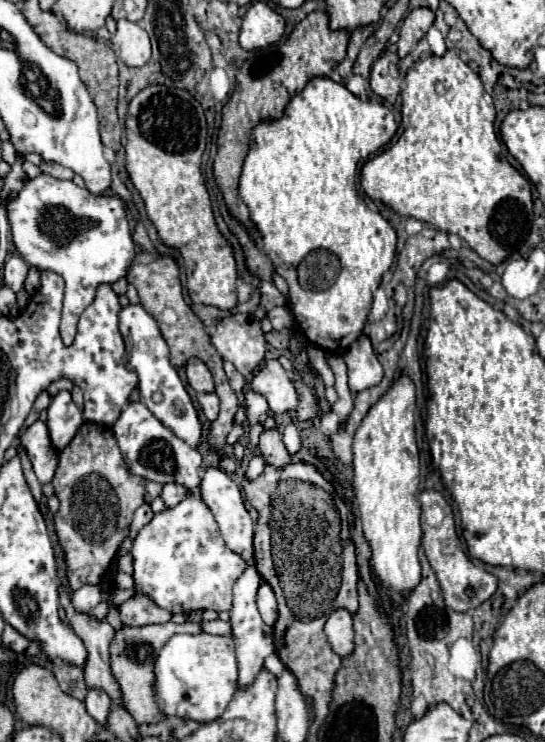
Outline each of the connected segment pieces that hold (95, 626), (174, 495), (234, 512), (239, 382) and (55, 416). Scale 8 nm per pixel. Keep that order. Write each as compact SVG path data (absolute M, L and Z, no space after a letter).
M60 586L60 606L66 610L70 628L78 632L78 638L84 642L84 648L88 652L84 668L86 686L106 690L112 702L118 704L120 690L110 674L110 660L108 660L108 644L110 638L114 636L114 628L108 624L108 620L94 620L94 616L90 616L88 612L78 612L70 600L70 594L62 586Z
M170 482L170 484L164 484L164 490L162 490L160 498L164 500L166 506L176 506L176 504L180 504L186 498L186 494L188 494L186 488L182 488L180 484Z
M206 468L202 472L202 484L200 484L200 496L204 500L204 504L212 510L220 532L224 536L224 542L230 550L238 552L250 566L254 566L254 550L252 550L252 536L254 536L254 524L252 518L248 514L248 510L244 508L244 500L240 494L240 488L236 486L236 482L230 480L230 476L222 470L222 468Z
M224 362L224 372L226 372L228 380L230 380L232 390L234 390L234 392L240 392L240 390L244 388L244 376L242 376L230 362Z
M60 390L56 396L52 396L52 402L48 406L48 430L56 450L66 448L66 444L70 444L70 440L82 424L82 412L74 404L70 392Z

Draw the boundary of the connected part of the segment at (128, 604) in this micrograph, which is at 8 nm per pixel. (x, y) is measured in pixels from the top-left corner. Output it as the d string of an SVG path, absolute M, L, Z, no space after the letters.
M132 596L120 606L120 618L128 626L164 624L170 620L170 612L158 608L148 596Z

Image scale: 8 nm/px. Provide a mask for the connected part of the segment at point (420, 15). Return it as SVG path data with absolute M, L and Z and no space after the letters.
M416 8L406 16L406 20L402 22L400 40L398 40L400 58L404 58L412 50L412 46L416 46L416 42L426 34L432 22L434 22L434 12L430 8Z

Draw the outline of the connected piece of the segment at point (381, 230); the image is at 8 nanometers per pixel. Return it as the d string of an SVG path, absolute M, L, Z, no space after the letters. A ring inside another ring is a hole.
M312 78L306 88L296 94L286 110L284 116L272 124L260 124L254 128L252 132L252 142L250 142L250 152L244 160L244 168L242 168L242 176L240 176L240 198L244 200L244 204L250 210L250 218L256 224L262 242L264 242L264 250L268 252L268 256L274 262L276 272L288 282L290 288L290 310L296 318L298 330L304 334L304 338L316 346L320 346L326 352L334 352L334 354L344 354L352 342L356 342L356 338L362 334L362 328L366 324L366 318L370 314L370 306L372 306L372 294L376 292L376 288L380 286L382 274L392 266L394 256L396 256L396 232L394 228L380 216L378 210L372 210L366 206L364 198L358 194L356 190L356 168L360 160L366 160L368 156L372 156L374 152L378 152L384 144L388 144L392 140L392 136L396 134L398 126L394 120L394 114L380 102L364 102L360 98L356 98L352 92L346 90L346 86L332 82L330 78ZM308 256L310 264L308 264L308 284L300 284L298 282L298 266L300 262Z

